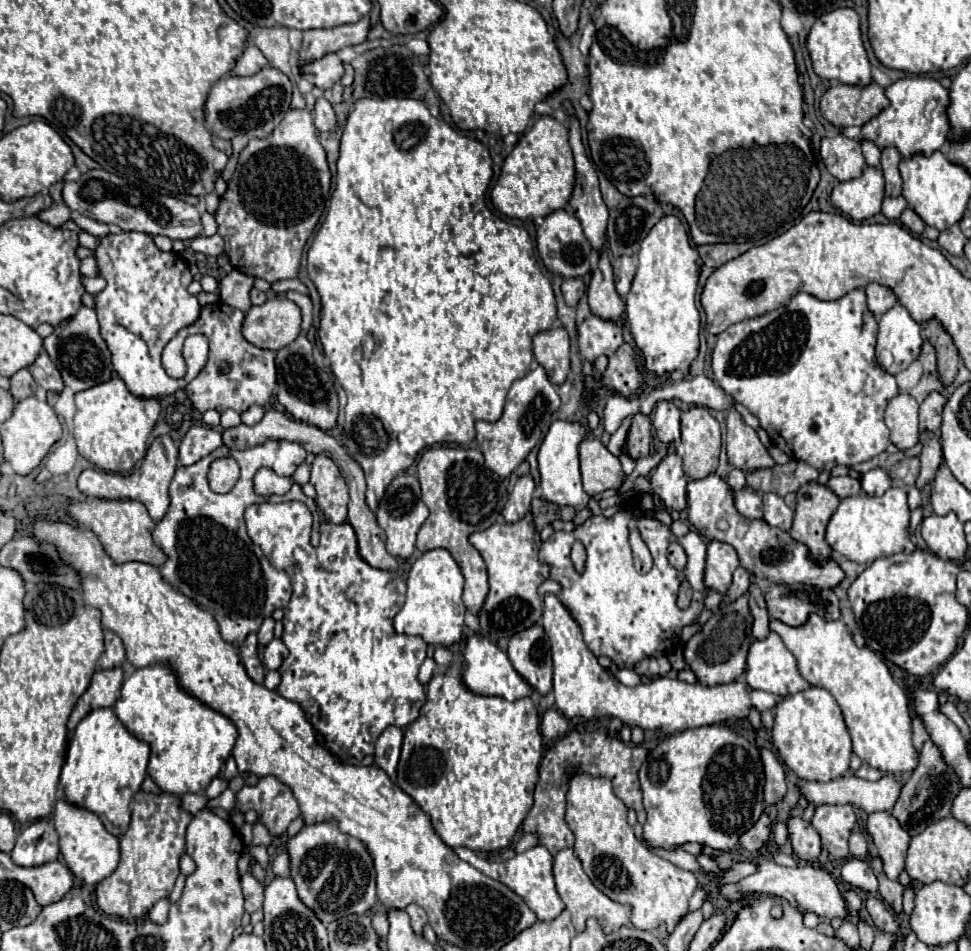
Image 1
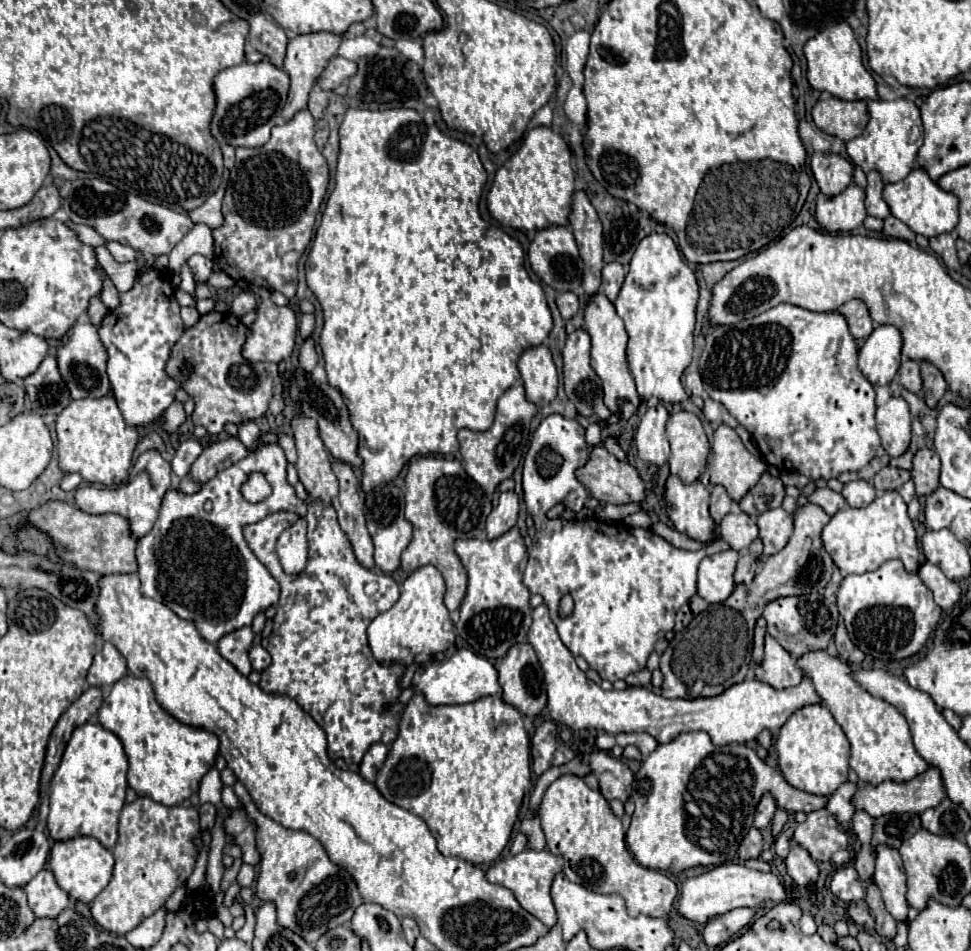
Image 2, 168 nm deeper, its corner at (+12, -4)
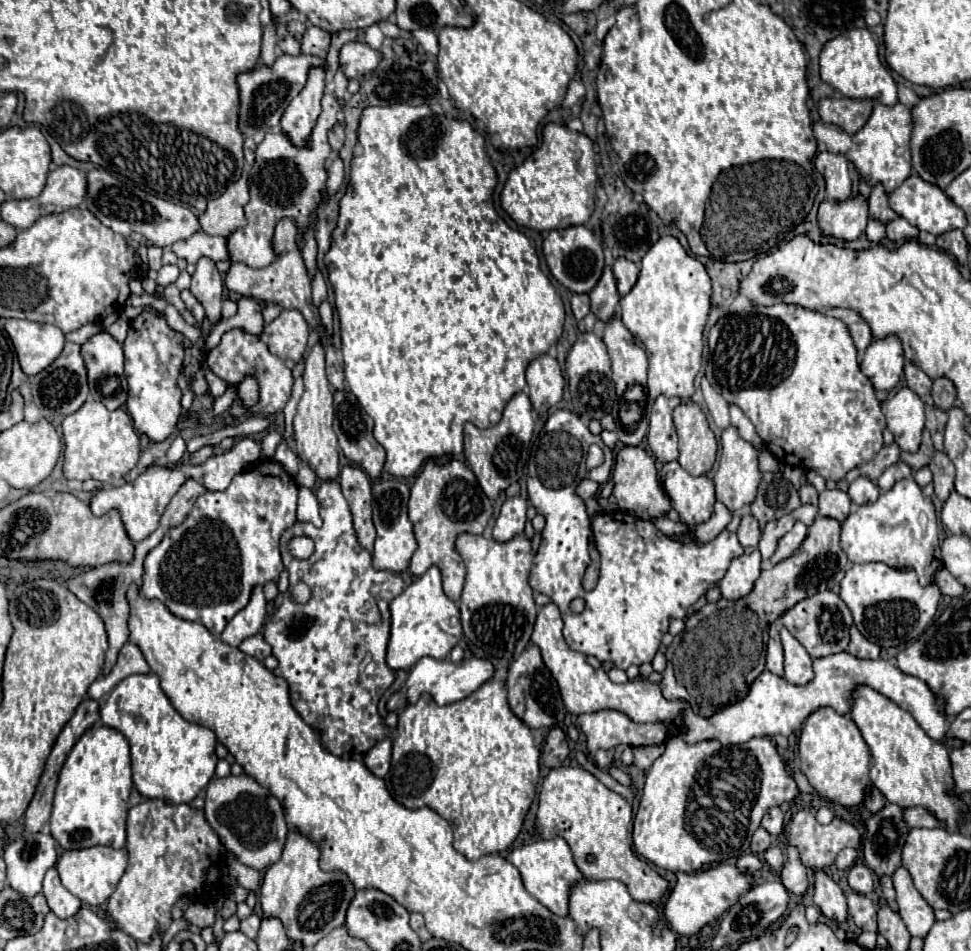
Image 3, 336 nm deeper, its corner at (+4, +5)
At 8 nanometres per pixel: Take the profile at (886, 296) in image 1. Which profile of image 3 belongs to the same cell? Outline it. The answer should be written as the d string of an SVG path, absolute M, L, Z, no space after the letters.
M828 309L828 311L824 311L824 313L830 315L830 317L838 317L838 319L842 319L842 321L848 325L850 335L852 335L852 339L854 339L854 345L856 345L856 349L858 349L860 353L870 345L870 341L872 341L872 331L870 331L868 323L860 317L858 311L854 311L854 309Z

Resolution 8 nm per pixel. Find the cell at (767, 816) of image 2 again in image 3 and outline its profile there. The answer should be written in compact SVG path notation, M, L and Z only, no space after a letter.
M772 807L764 819L762 819L762 827L770 833L770 835L778 835L784 827L784 813L780 811L780 807Z

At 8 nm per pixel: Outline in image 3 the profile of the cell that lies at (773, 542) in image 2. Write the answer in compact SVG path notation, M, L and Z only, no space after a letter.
M796 521L794 523L794 527L778 541L778 547L776 547L776 553L772 555L772 559L770 559L770 563L772 565L776 565L778 561L782 561L782 559L786 559L786 557L790 557L798 547L800 547L800 543L802 543L802 539L806 537L806 531L808 531L808 527L802 523L802 521Z

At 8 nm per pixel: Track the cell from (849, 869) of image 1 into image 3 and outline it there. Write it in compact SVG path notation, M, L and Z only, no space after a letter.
M856 863L856 865L850 867L850 871L848 871L848 885L850 885L856 893L868 895L868 893L872 893L872 889L874 889L874 873L872 873L866 865Z

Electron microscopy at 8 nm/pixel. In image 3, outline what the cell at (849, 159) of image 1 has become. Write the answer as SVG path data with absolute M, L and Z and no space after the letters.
M822 151L814 161L816 169L824 175L826 181L826 197L830 201L844 201L852 193L852 177L850 177L850 161L846 155Z

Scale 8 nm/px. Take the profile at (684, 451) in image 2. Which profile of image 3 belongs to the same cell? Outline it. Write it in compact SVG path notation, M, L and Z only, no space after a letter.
M682 403L674 409L674 425L678 433L678 463L690 475L704 475L716 459L716 437L708 425L704 411L696 403Z

